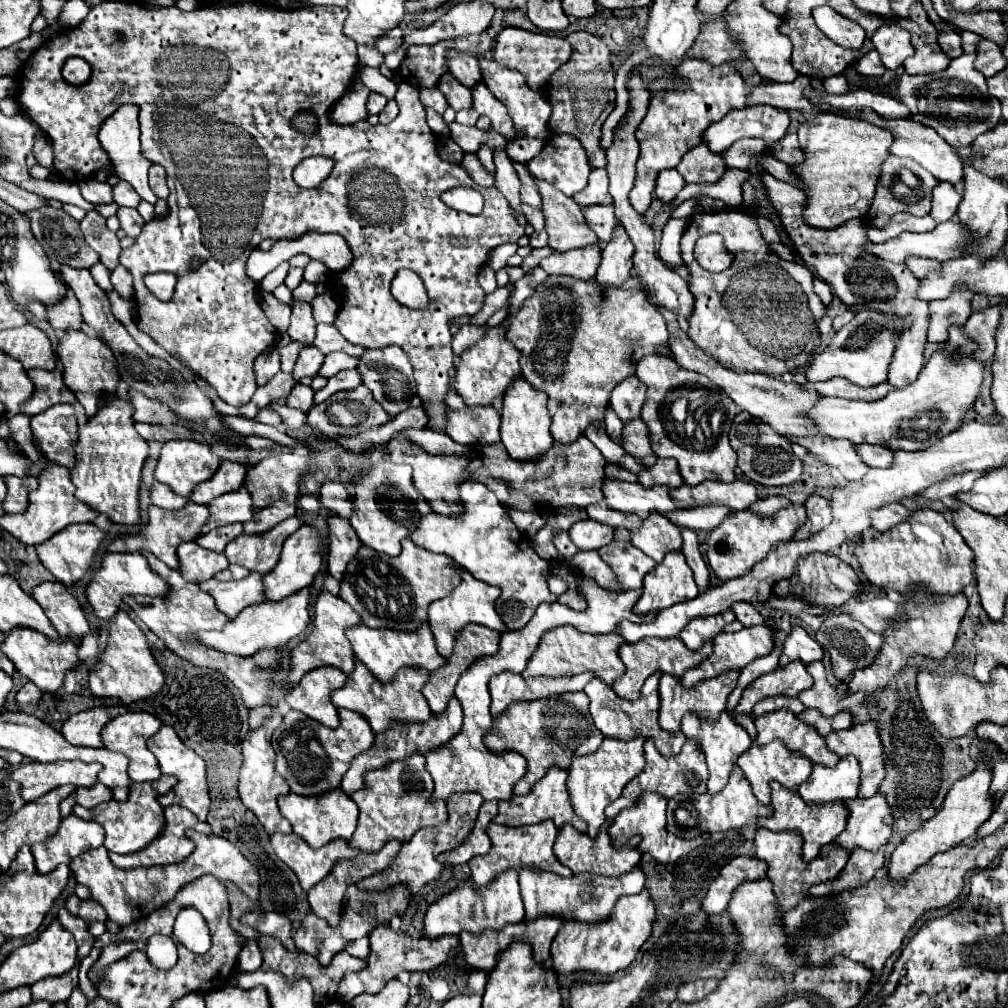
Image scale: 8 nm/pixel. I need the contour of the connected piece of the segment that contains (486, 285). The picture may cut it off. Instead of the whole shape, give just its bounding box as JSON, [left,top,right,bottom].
[479,265,497,293]

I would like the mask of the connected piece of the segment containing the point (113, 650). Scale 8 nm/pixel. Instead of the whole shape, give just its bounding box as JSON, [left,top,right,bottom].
[89,611,165,705]

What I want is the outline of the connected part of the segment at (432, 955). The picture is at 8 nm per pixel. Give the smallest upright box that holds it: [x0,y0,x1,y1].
[337,925,459,1003]

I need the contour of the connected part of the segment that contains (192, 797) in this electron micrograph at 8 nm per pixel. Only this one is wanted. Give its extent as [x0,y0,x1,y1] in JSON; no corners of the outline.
[147,725,211,821]

